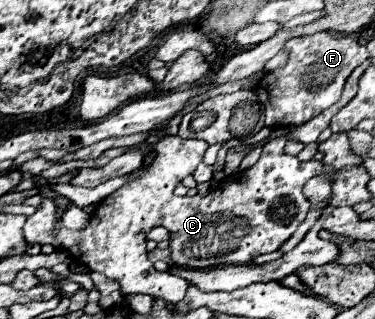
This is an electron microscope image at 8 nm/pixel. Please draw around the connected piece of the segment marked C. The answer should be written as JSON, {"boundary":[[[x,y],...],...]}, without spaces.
{"boundary":[[[164,136],[154,148],[156,158],[146,176],[124,184],[104,198],[90,224],[82,230],[68,230],[58,216],[58,206],[52,198],[44,198],[32,216],[26,218],[24,238],[28,244],[52,244],[66,250],[90,270],[102,272],[108,278],[120,280],[125,295],[147,294],[176,303],[186,294],[188,282],[170,272],[158,272],[148,260],[146,232],[154,226],[166,226],[170,232],[170,260],[178,268],[216,268],[226,264],[248,264],[254,258],[278,250],[304,222],[310,202],[302,194],[304,184],[316,176],[322,162],[300,162],[284,152],[288,136],[272,138],[264,144],[260,160],[248,168],[228,176],[206,196],[176,196],[175,187],[184,176],[190,176],[202,162],[208,144],[199,139]]]}

